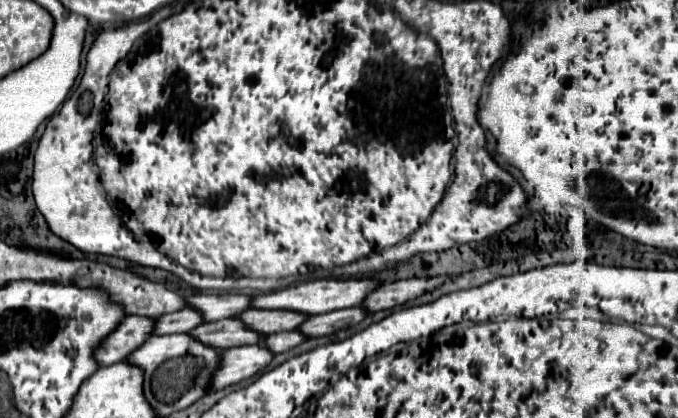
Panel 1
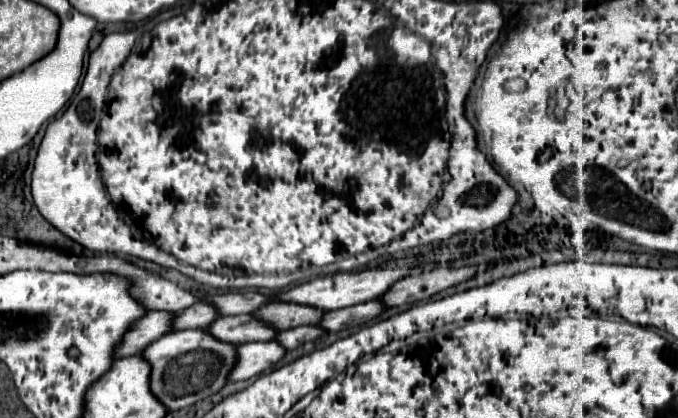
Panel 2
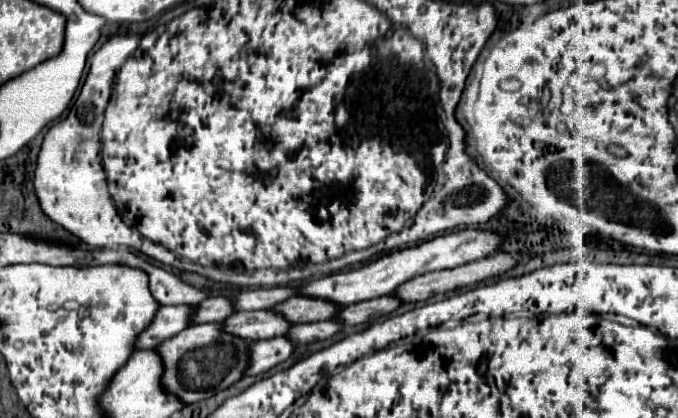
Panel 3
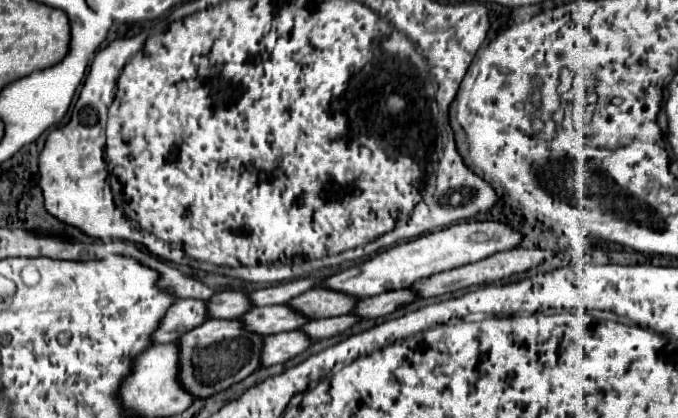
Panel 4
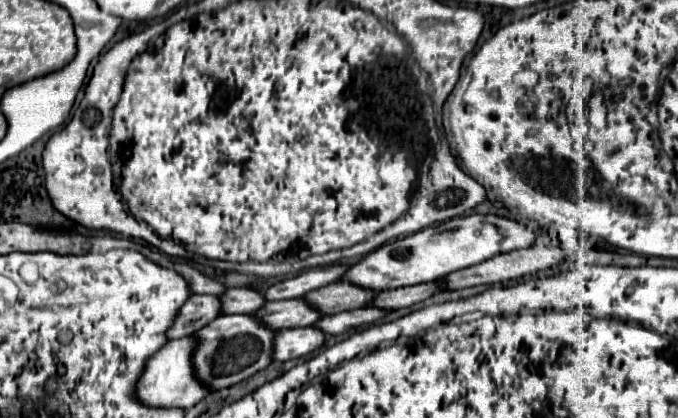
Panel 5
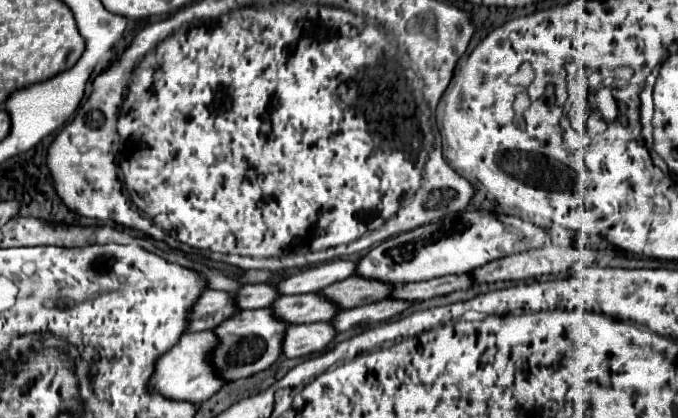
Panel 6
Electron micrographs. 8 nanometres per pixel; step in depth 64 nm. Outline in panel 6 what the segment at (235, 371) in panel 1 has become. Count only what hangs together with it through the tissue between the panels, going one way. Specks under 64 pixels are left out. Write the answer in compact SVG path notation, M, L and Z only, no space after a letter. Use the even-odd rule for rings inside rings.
M330 322L286 326L286 334L282 340L282 356L298 358L298 356L322 352L328 346L328 342L334 338L334 334L336 330L330 326Z

